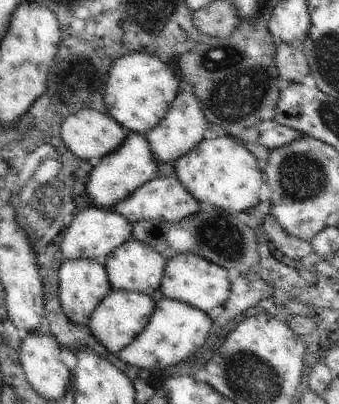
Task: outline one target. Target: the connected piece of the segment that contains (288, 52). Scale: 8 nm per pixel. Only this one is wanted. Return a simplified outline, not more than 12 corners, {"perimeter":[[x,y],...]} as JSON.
{"perimeter":[[281,42],[274,63],[283,83],[310,80],[305,53]]}

